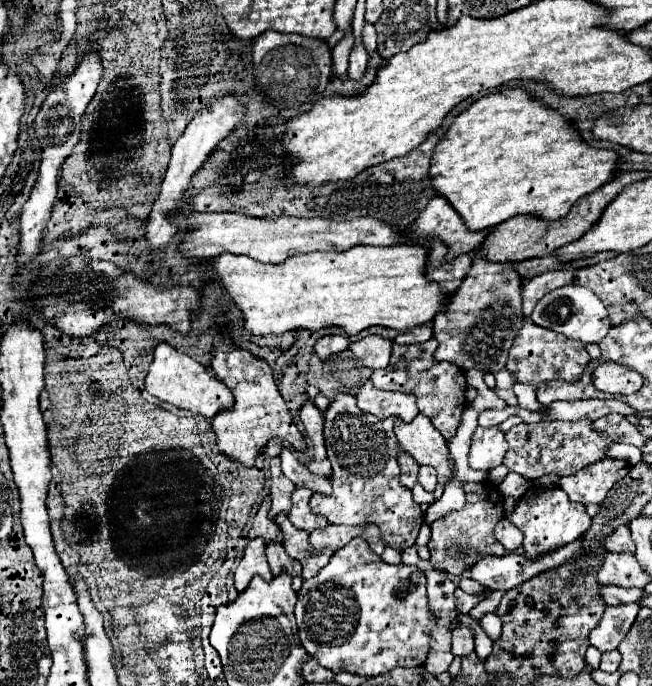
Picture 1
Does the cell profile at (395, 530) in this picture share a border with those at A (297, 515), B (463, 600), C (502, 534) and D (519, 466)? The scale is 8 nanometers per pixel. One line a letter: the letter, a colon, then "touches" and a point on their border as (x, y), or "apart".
A: touches (315, 512)
B: apart
C: apart
D: apart

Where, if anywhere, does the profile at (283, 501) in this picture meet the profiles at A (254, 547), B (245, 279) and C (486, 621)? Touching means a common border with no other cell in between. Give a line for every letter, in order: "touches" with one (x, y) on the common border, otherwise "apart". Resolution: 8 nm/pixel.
A: apart
B: apart
C: apart

